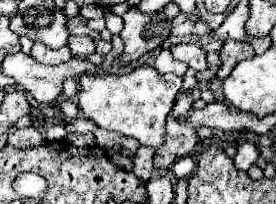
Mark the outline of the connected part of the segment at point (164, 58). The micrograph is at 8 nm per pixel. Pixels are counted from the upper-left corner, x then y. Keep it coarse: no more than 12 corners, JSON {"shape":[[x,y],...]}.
{"shape":[[162,49],[154,67],[160,73],[182,77],[186,63],[174,61],[168,49]]}

